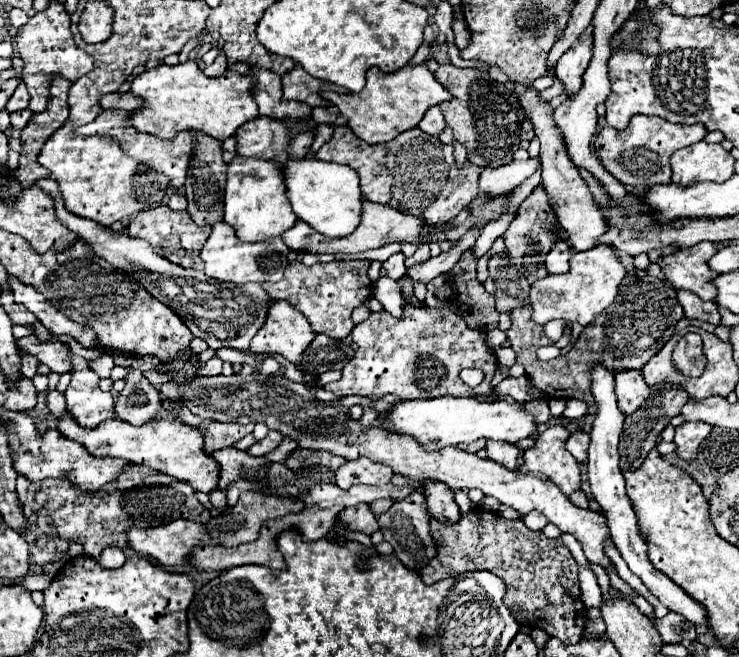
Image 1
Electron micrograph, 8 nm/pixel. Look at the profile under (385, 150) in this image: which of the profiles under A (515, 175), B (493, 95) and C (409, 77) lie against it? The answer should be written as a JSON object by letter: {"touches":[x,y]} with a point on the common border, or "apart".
{"A":{"touches":[478,180]},"B":{"touches":[475,164]},"C":{"touches":[376,143]}}

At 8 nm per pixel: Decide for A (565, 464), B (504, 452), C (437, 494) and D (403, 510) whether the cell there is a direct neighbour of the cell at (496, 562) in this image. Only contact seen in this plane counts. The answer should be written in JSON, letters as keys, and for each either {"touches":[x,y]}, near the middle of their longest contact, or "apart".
{"A":"apart","B":"apart","C":{"touches":[444,521]},"D":{"touches":[434,545]}}

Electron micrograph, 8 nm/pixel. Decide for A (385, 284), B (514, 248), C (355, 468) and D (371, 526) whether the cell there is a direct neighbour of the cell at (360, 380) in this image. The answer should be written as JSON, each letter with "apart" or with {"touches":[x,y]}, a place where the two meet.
{"A":{"touches":[394,315]},"B":"apart","C":"apart","D":"apart"}

